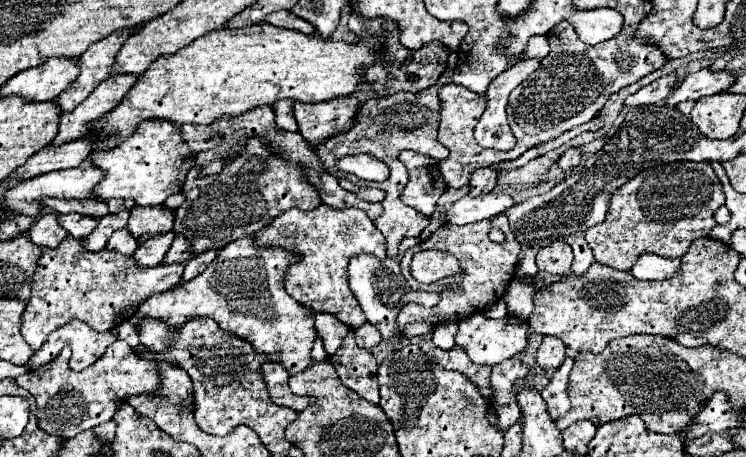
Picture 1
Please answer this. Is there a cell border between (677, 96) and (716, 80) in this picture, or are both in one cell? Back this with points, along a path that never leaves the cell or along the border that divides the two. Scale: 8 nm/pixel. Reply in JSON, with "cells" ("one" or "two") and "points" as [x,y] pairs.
{"cells":"one","points":[[684,91]]}

